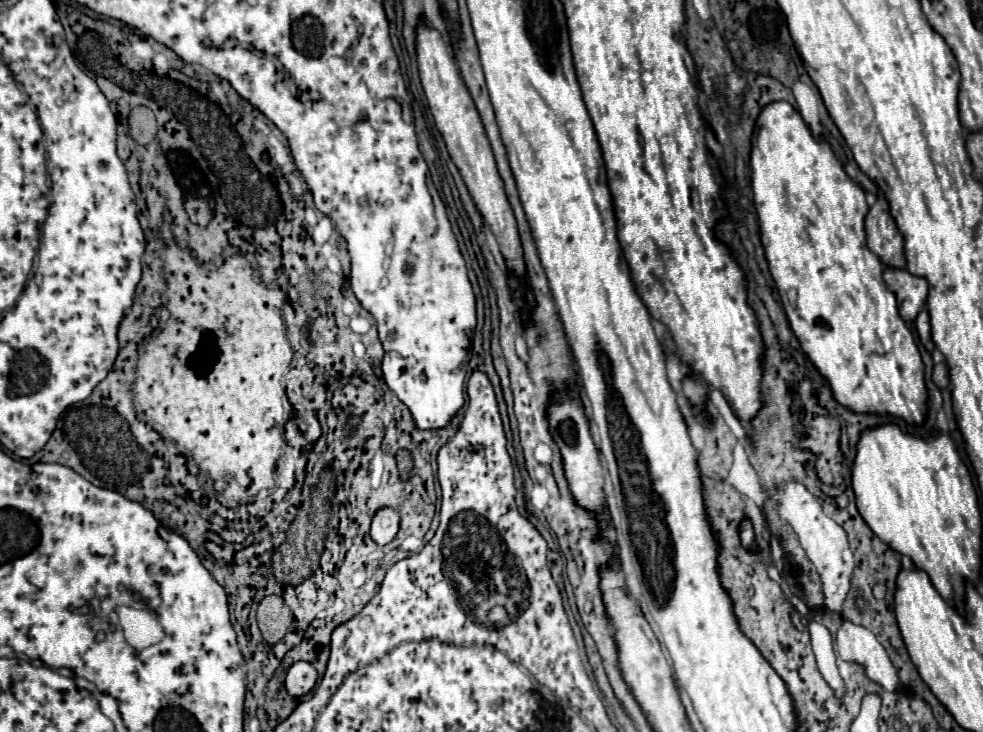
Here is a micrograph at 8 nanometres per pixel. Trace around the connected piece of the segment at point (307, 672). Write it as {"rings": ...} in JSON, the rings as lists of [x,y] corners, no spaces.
{"rings":[[[294,662],[286,676],[286,690],[290,696],[298,698],[308,694],[316,684],[316,668],[310,662]]]}

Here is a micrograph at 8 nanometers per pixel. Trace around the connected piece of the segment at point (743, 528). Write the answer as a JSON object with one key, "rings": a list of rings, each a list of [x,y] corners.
{"rings":[[[744,518],[744,522],[740,522],[740,544],[748,550],[748,546],[756,546],[756,534],[752,530],[752,522],[748,522],[748,518]]]}

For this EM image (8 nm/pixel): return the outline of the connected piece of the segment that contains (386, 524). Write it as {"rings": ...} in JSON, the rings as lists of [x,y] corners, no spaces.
{"rings":[[[382,508],[376,512],[374,520],[372,520],[372,530],[370,536],[374,538],[376,544],[388,544],[396,532],[398,532],[398,524],[400,524],[400,516],[396,510],[392,508]]]}

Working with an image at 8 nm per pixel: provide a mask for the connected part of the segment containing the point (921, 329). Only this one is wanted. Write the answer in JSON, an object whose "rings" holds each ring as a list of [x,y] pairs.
{"rings":[[[922,310],[916,318],[916,332],[918,332],[918,338],[922,342],[922,346],[932,352],[934,350],[934,342],[932,342],[932,336],[930,336],[930,316],[926,310]]]}

